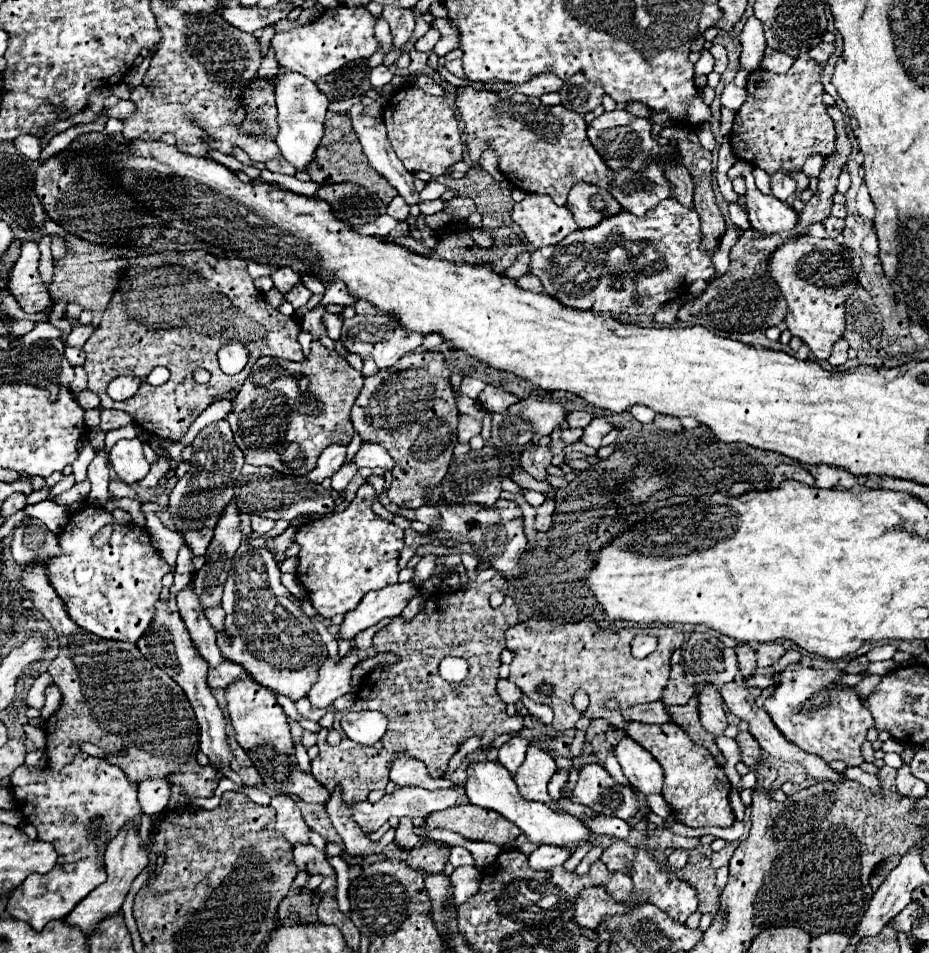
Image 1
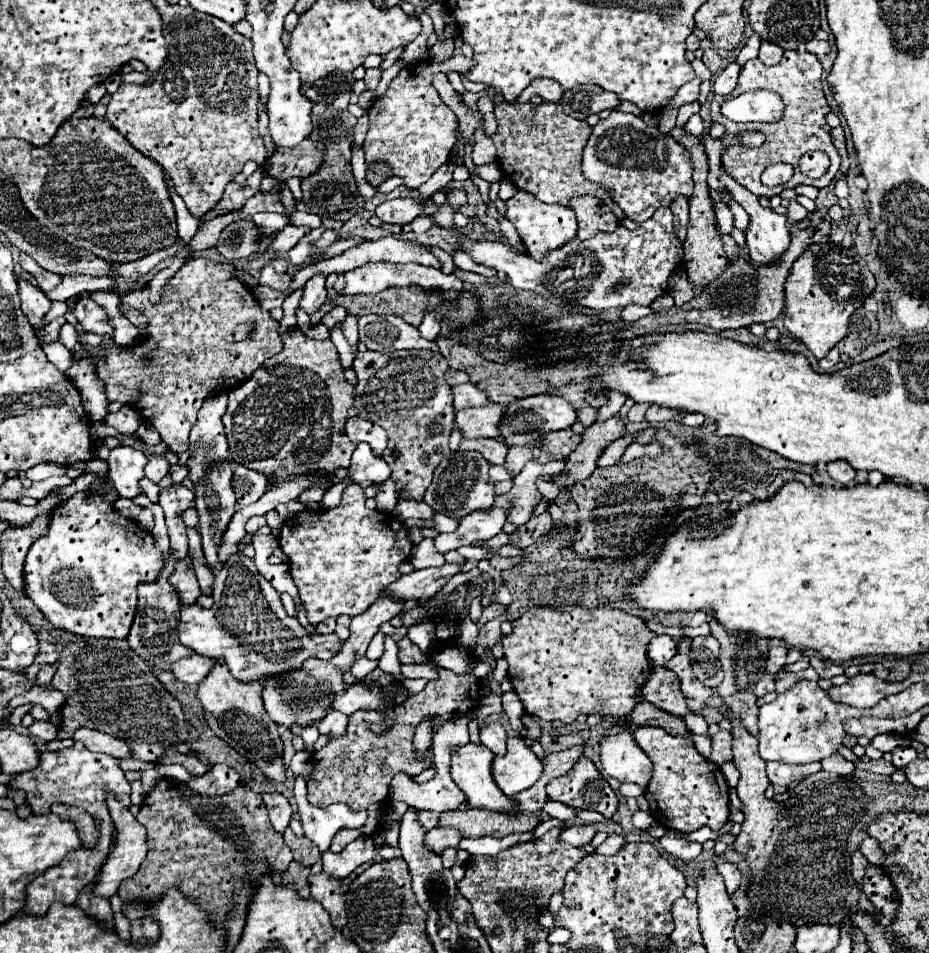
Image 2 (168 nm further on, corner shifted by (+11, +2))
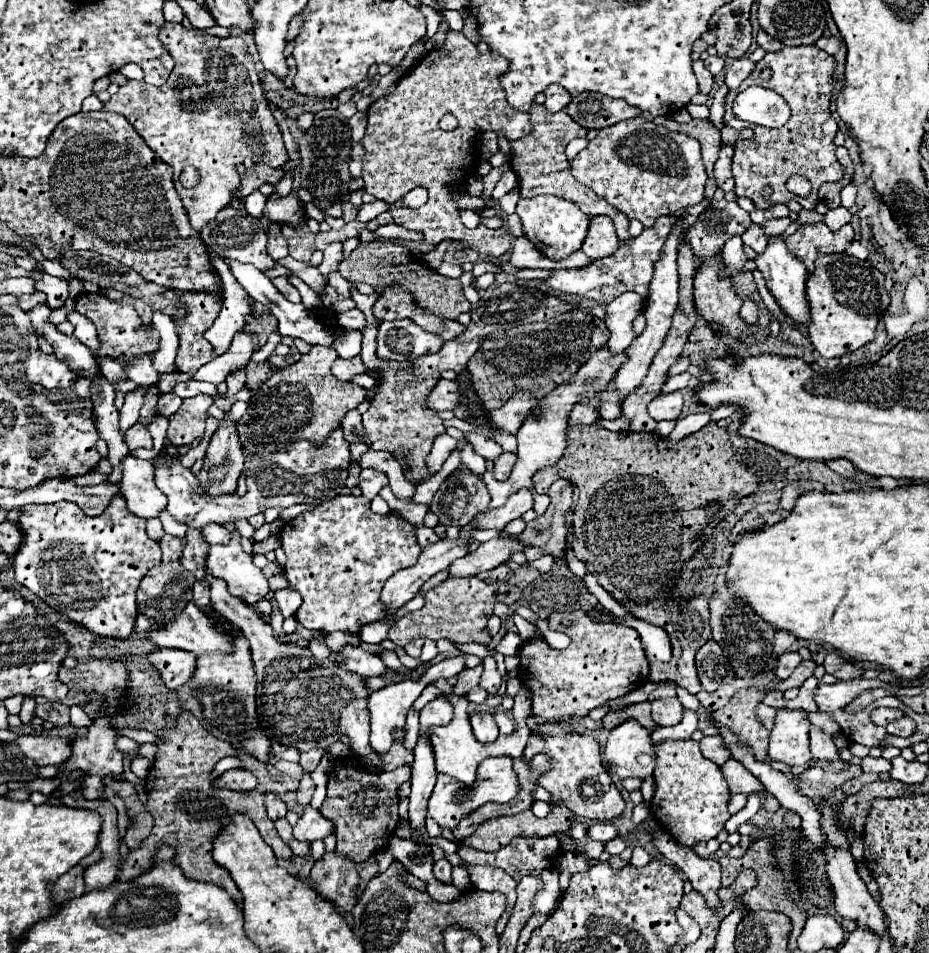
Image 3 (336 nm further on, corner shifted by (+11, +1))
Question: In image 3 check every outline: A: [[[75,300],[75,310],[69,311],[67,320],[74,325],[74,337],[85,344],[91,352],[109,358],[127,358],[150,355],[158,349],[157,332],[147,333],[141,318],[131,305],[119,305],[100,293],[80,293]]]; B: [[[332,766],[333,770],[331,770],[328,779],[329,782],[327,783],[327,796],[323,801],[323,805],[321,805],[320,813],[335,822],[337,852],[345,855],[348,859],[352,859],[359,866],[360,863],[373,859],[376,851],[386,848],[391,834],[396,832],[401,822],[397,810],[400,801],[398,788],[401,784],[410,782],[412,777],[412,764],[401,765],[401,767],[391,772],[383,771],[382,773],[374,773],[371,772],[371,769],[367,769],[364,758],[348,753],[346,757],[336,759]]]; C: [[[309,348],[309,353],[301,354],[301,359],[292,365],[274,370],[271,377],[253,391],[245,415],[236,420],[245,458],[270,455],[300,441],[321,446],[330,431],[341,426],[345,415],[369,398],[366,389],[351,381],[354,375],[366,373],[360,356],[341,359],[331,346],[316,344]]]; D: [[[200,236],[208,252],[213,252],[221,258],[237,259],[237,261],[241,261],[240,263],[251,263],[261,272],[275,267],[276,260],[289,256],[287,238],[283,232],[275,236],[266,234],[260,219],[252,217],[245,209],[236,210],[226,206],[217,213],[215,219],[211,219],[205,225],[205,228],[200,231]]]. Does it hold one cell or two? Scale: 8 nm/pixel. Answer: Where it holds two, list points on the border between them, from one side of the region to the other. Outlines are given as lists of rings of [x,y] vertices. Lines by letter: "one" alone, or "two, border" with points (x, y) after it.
A: two, border (75, 310), (87, 317), (96, 330), (100, 348), (95, 353)
B: one
C: two, border (337, 357), (332, 362), (331, 371), (341, 380), (350, 381)
D: two, border (268, 234), (266, 251), (275, 260)

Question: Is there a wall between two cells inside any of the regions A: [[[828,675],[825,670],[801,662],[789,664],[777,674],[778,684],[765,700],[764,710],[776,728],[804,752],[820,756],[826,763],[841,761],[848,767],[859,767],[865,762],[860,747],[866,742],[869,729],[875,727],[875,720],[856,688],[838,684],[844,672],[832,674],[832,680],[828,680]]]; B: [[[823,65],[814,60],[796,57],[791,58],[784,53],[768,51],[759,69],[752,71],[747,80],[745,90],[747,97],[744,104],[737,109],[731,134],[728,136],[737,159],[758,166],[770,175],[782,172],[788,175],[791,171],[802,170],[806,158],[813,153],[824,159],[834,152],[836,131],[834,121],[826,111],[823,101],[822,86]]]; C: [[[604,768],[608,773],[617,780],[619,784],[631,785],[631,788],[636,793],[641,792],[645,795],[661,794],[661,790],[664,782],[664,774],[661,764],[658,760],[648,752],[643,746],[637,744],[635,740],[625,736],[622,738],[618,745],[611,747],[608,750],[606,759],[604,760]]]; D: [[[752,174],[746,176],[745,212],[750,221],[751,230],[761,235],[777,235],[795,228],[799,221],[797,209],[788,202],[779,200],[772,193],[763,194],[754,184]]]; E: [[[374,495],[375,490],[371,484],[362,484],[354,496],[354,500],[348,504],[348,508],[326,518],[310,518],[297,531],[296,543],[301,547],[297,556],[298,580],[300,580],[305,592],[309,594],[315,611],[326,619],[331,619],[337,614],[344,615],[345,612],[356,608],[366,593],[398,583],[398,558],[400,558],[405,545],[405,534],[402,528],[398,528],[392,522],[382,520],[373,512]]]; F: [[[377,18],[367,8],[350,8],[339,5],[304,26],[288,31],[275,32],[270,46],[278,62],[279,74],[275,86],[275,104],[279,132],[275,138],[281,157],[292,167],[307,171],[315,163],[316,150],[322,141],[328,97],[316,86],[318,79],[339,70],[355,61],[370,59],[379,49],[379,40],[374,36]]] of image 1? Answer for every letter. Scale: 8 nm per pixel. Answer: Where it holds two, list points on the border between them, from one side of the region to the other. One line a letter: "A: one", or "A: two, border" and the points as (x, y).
A: one
B: two, border (793, 59), (788, 69), (782, 73), (759, 69)
C: two, border (615, 747), (615, 757), (629, 784)
D: one
E: one
F: two, border (280, 66), (297, 71), (315, 82)

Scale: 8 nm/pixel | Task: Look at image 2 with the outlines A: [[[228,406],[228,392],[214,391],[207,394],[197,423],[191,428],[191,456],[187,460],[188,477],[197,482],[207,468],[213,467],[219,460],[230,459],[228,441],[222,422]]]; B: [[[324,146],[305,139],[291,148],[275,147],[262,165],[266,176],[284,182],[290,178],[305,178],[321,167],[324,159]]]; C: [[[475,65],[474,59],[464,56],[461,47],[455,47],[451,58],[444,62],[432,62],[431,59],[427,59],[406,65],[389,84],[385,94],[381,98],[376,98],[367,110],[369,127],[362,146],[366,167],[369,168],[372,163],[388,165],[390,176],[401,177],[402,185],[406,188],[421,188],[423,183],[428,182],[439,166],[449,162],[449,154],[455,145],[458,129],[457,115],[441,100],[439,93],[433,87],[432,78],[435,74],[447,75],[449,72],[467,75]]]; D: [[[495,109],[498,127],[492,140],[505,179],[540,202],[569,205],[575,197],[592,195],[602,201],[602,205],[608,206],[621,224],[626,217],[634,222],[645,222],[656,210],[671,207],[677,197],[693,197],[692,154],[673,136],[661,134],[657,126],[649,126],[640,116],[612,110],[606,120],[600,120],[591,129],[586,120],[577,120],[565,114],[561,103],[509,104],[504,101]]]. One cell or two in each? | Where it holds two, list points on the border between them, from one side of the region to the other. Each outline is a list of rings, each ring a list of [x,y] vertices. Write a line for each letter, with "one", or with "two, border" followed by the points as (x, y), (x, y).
A: one
B: one
C: one
D: two, border (592, 129), (586, 144), (581, 150), (580, 172), (586, 179), (603, 188), (626, 216)

